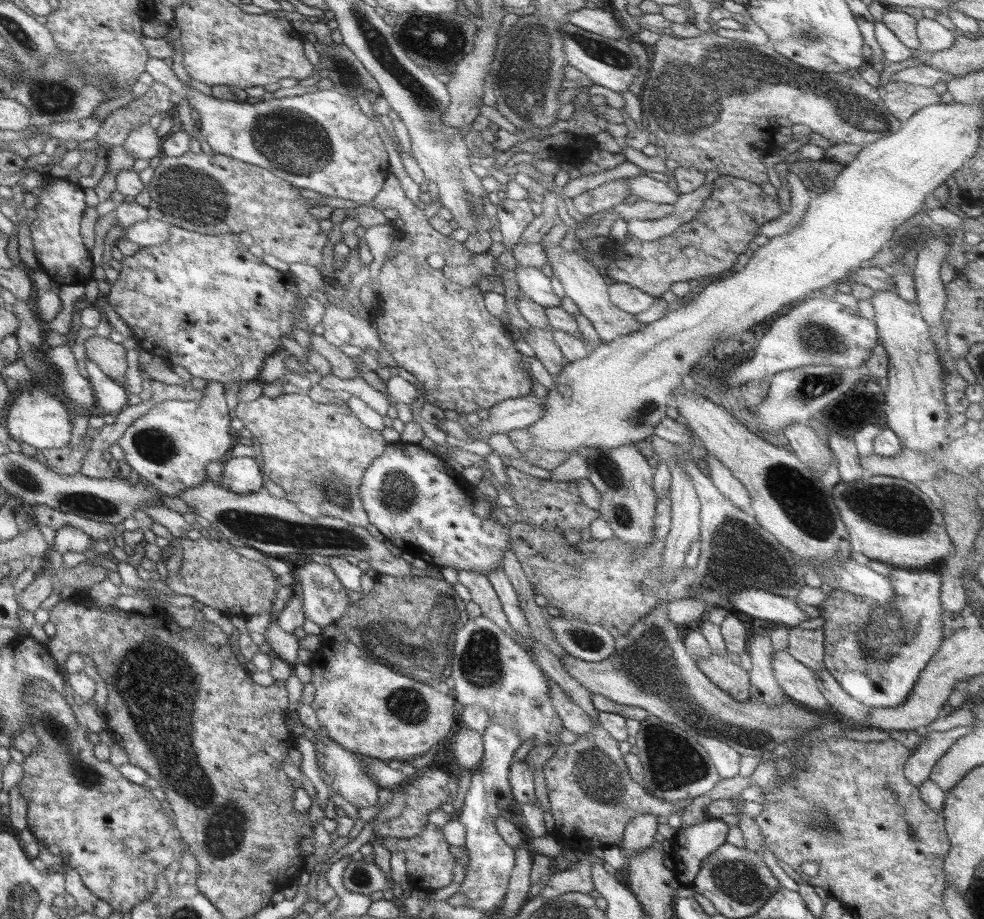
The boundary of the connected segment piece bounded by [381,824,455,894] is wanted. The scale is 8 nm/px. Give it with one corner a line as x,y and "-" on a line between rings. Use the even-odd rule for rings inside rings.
425,826
417,838
409,838
409,840
395,840
395,838
383,838
381,842
383,848
391,852
401,852
405,858
405,868
407,868
407,882
413,890
421,890
423,894
429,894
437,888
449,886
451,884
451,870
455,868
455,858
449,854
445,838
441,834
439,828
435,826

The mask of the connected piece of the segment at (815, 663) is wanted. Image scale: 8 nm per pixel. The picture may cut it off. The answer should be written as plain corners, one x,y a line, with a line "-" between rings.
785,628
787,632
787,652
807,666
809,670
823,670
823,634
821,628
801,630
801,628

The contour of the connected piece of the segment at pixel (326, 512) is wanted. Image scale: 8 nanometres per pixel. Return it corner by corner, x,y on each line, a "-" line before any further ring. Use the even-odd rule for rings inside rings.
281,394
277,398
257,398
253,402
239,400
235,406
235,418
243,422
243,428
247,428
253,436
253,440
261,446
261,472
263,480
275,482
283,492
283,500
293,504
295,510
299,510
303,516
319,518
339,518
347,524
367,528
369,520
363,510
361,498
359,498
359,484
363,480
363,472
367,466
383,454
387,442
381,438
377,430
369,430
363,426
357,416
347,406
333,404
317,404
307,398
307,394

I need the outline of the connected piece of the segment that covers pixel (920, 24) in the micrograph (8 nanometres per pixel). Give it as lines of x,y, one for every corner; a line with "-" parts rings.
929,18
917,20
915,32
917,32
917,42
919,42
915,48
917,52
943,52
959,36
959,32
949,32

